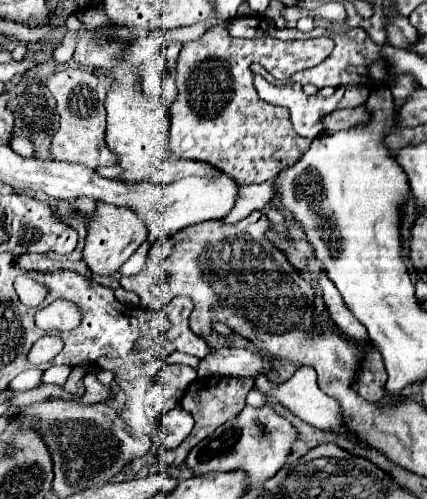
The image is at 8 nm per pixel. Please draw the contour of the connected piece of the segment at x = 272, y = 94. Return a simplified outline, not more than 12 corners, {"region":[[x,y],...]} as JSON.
{"region":[[253,77],[259,97],[291,109],[299,135],[323,133],[321,119],[335,109],[363,105],[369,91],[307,97],[303,85],[271,85]]}

